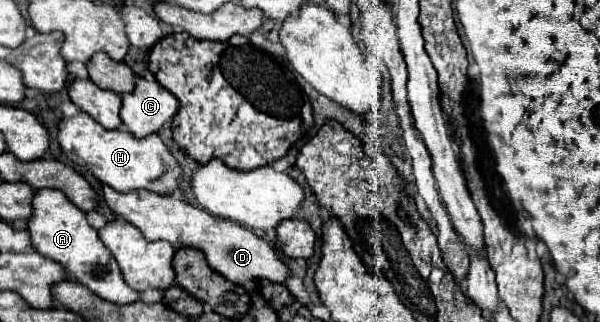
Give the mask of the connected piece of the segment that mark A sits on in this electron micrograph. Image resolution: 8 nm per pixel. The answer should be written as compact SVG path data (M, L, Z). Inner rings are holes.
M44 188L34 196L34 216L28 222L28 232L32 236L32 244L46 258L62 264L70 278L84 284L88 290L98 294L104 300L116 304L132 304L140 300L140 292L132 290L120 274L120 268L108 248L100 242L98 232L88 226L86 214L76 208L60 190Z

